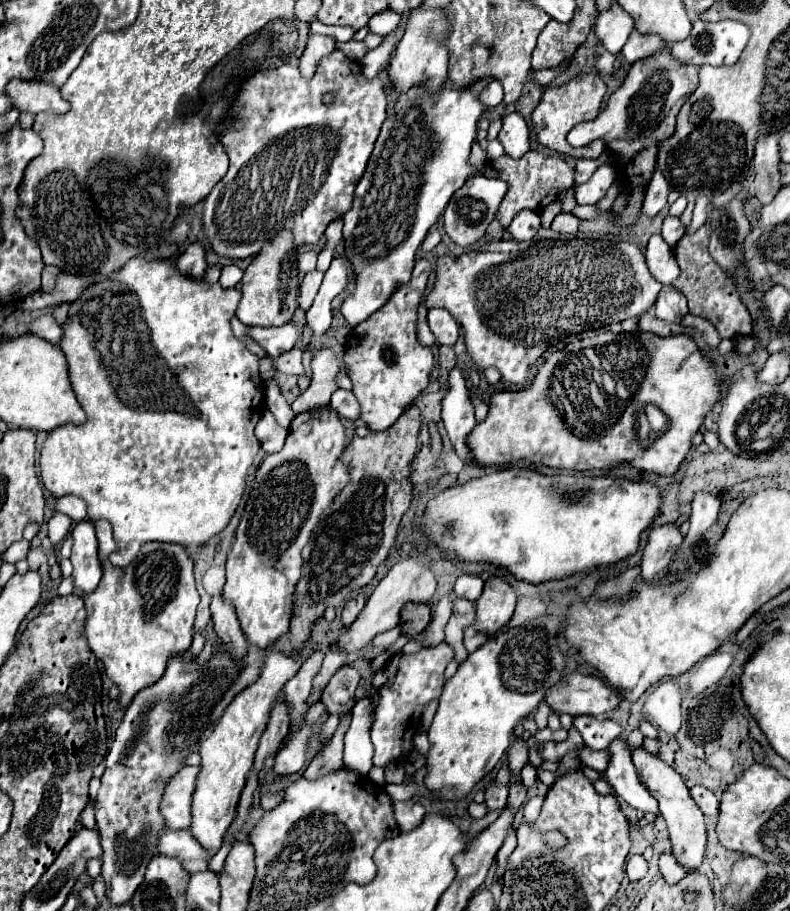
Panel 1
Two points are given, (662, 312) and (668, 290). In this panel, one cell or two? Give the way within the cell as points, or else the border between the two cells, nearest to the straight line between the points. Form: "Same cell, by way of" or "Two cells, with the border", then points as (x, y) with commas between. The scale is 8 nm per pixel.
Same cell, by way of (662, 299)

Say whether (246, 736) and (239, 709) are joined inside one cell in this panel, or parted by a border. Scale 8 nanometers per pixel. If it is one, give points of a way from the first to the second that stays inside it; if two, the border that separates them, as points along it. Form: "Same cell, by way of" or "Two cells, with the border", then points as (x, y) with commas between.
Same cell, by way of (242, 723)

